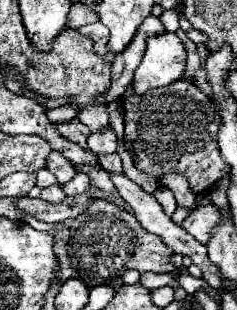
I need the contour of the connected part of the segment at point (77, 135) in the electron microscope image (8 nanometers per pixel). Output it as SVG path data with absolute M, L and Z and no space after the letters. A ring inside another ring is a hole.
M77 118L71 120L71 122L63 122L63 124L55 124L57 126L57 132L61 136L65 136L69 142L75 142L77 146L81 146L83 150L89 150L87 148L87 138L91 134L91 130L87 130L87 126L83 126Z

